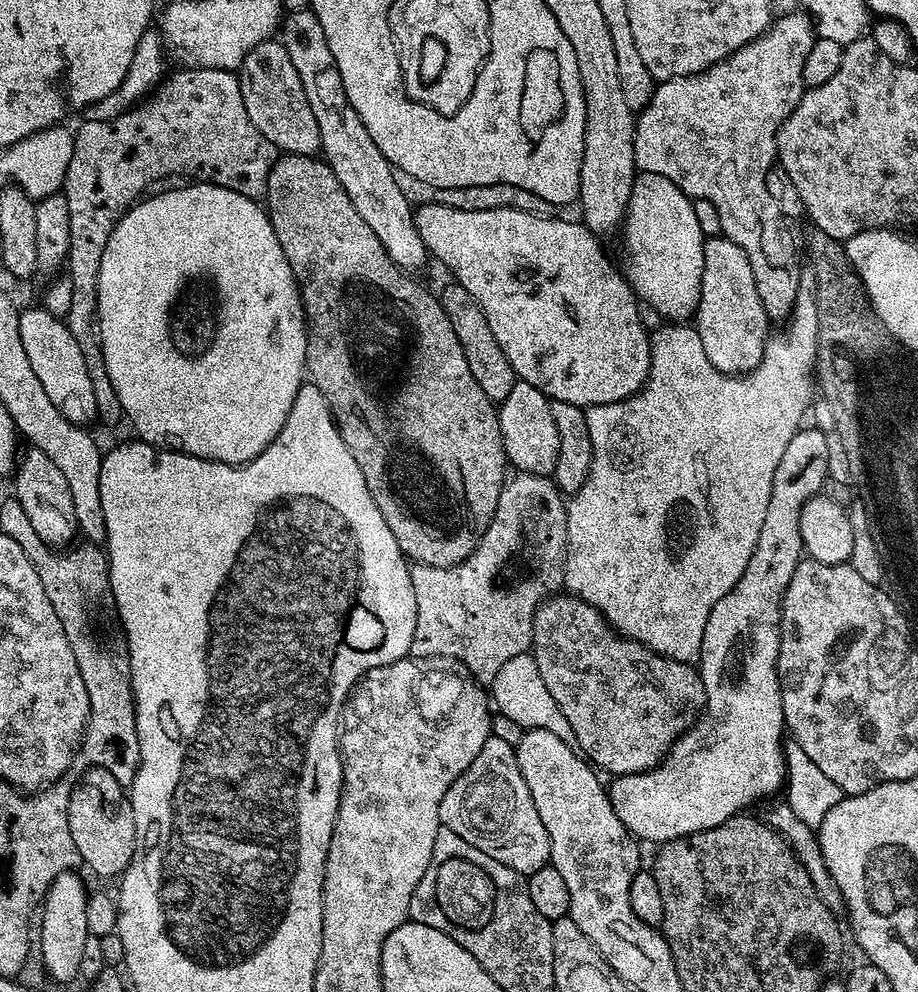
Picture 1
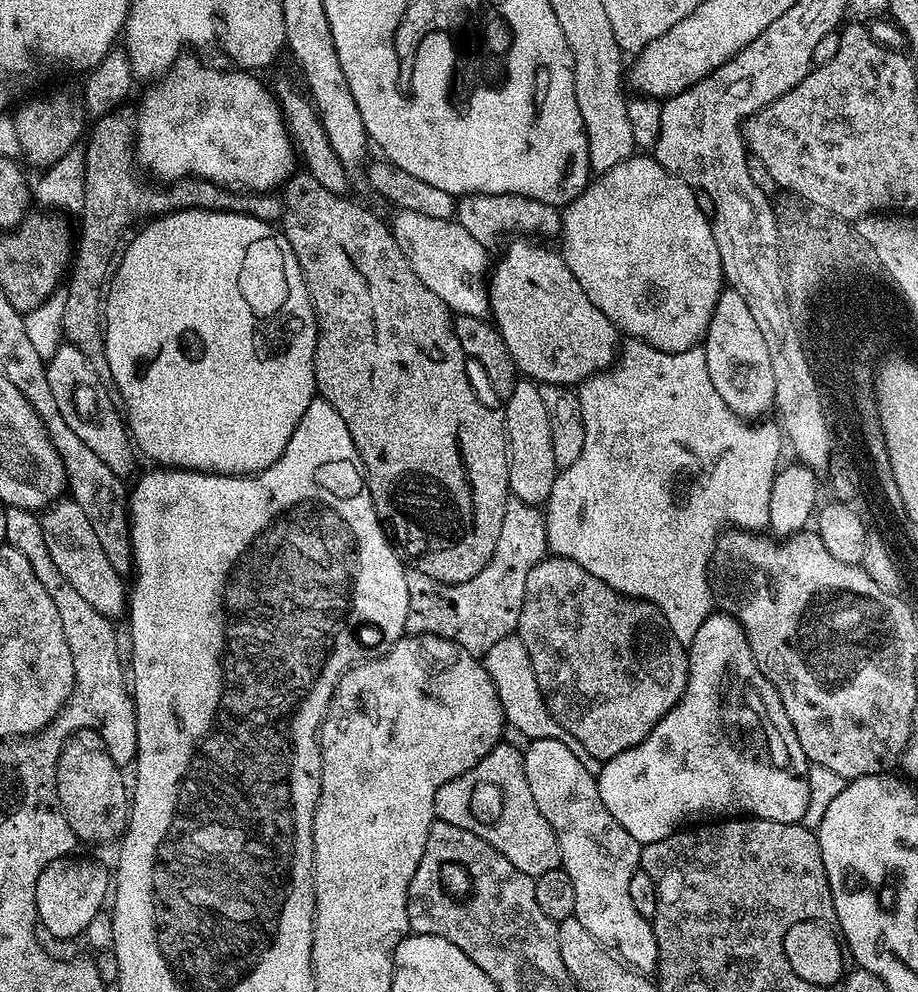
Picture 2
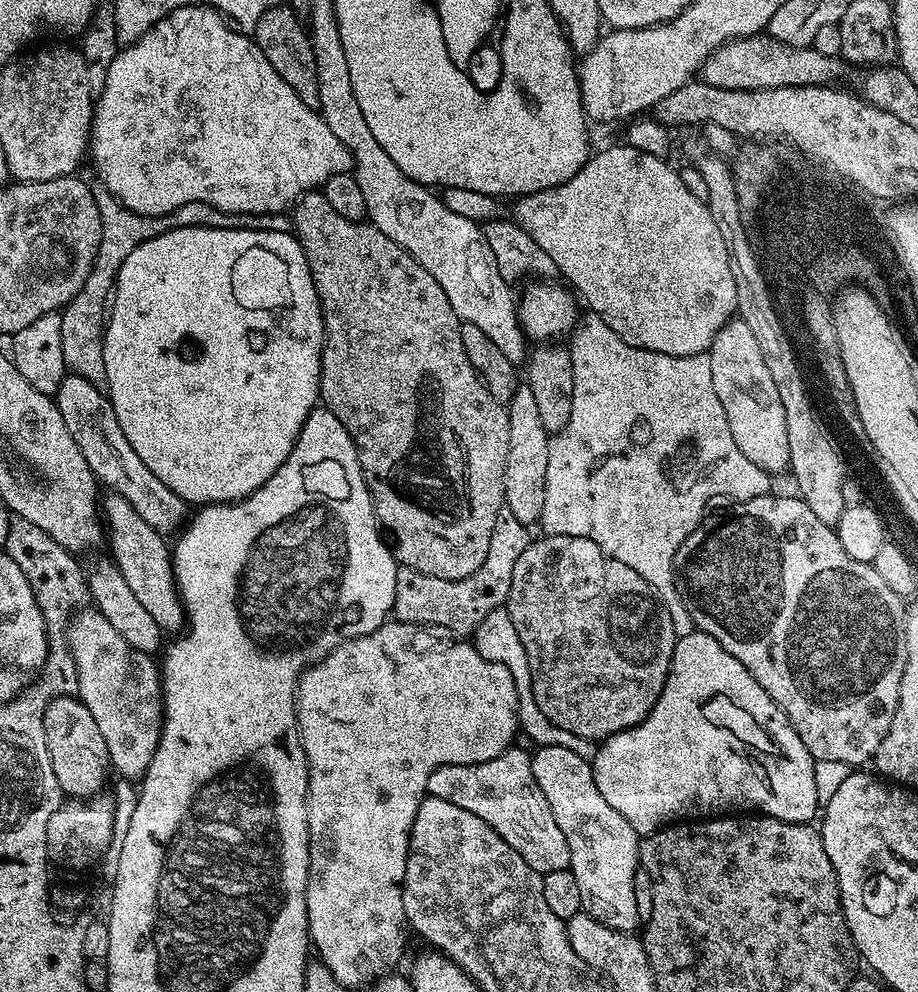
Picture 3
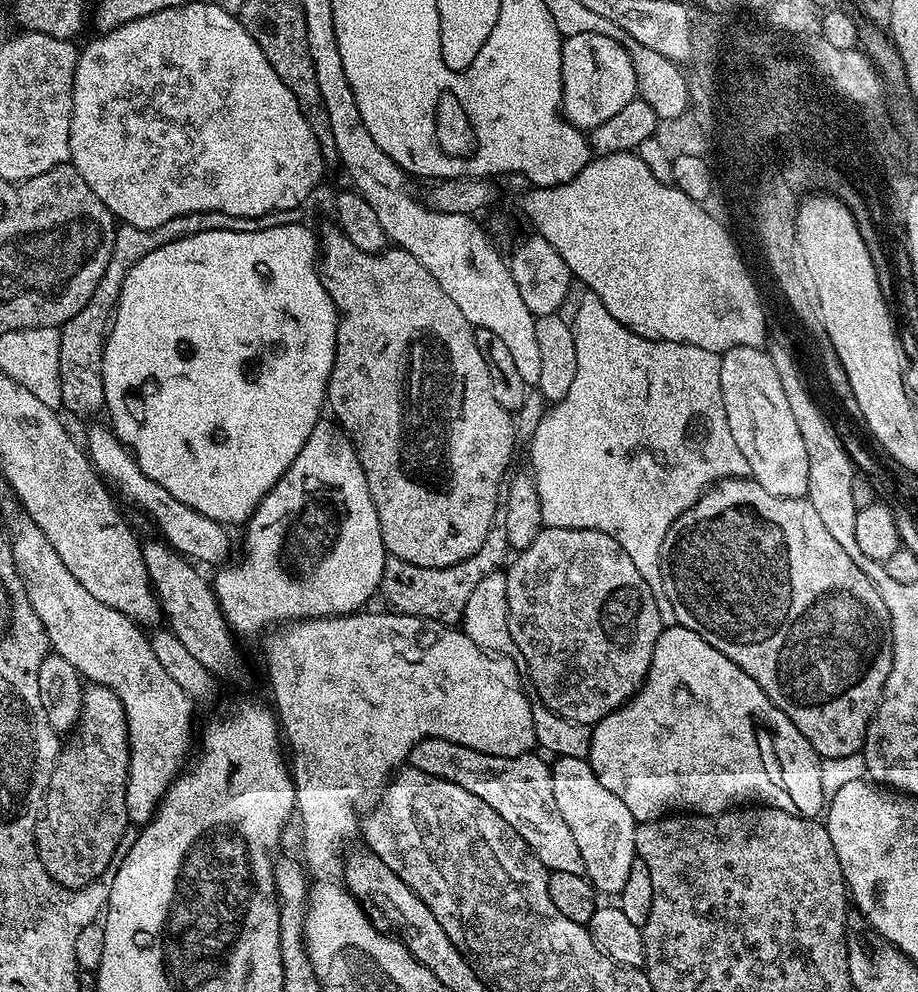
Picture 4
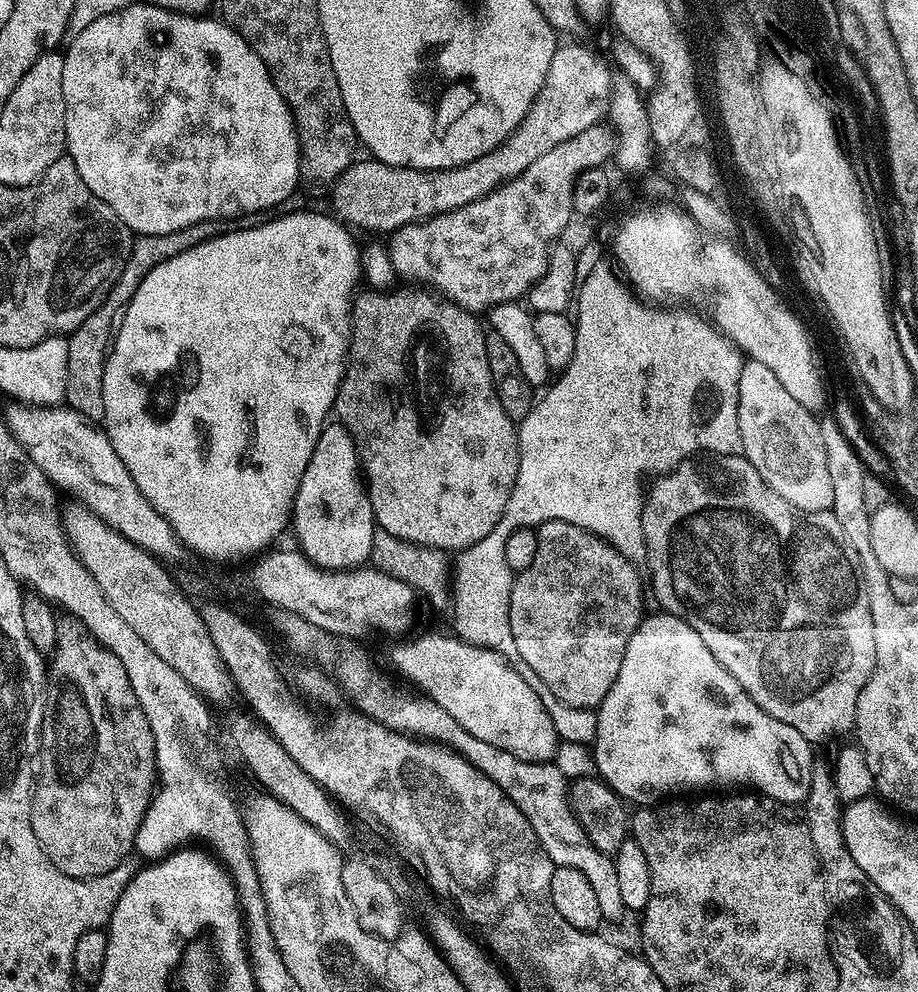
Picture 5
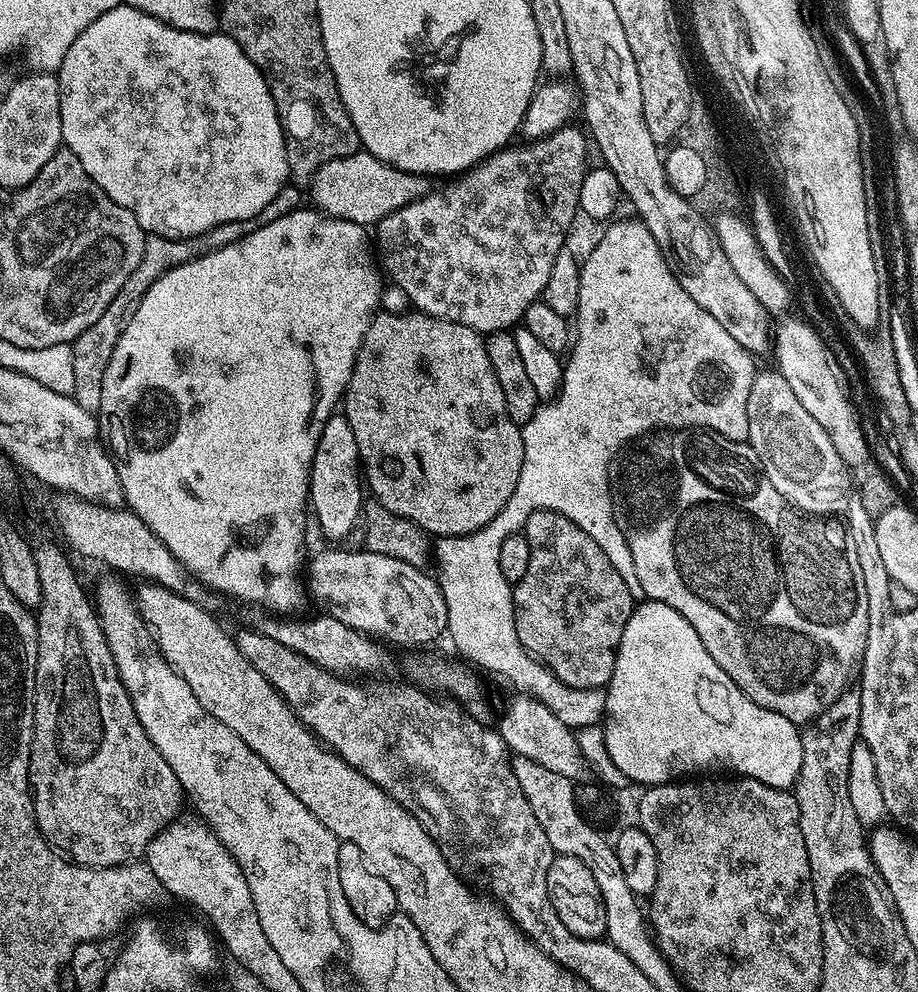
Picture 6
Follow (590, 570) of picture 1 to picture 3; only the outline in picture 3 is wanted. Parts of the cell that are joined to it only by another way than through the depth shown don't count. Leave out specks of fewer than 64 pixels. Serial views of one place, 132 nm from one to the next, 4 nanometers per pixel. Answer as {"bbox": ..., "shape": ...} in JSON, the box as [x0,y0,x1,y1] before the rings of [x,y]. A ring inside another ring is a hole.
{"bbox":[538,315,773,637],"shape":[[[587,315],[579,317],[570,336],[570,341],[572,340],[570,351],[574,366],[574,410],[570,410],[570,422],[566,422],[566,426],[555,433],[548,442],[550,462],[546,462],[546,502],[542,506],[538,524],[539,527],[544,527],[543,531],[549,536],[590,538],[590,542],[594,542],[610,558],[618,562],[626,562],[626,566],[638,570],[638,574],[642,574],[644,581],[656,589],[657,597],[668,609],[677,637],[685,636],[694,631],[694,625],[683,599],[676,591],[674,558],[678,546],[682,546],[684,539],[700,525],[700,521],[706,515],[704,507],[715,496],[729,496],[729,501],[732,502],[766,496],[769,495],[771,488],[768,487],[771,486],[773,477],[766,470],[754,466],[754,462],[750,462],[750,458],[746,458],[746,454],[738,450],[738,442],[734,442],[734,434],[730,434],[730,426],[724,423],[722,402],[718,402],[718,394],[714,394],[714,382],[710,378],[710,358],[707,354],[699,352],[689,356],[671,356],[638,346],[630,346],[630,342],[626,342],[617,332],[610,330],[610,326],[606,326],[606,322],[602,322],[600,316]]]}

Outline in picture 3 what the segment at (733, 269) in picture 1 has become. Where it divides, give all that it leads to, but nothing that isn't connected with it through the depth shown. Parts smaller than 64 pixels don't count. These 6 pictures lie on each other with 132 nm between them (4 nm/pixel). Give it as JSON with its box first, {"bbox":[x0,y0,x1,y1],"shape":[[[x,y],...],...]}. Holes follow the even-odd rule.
{"bbox":[707,318,790,474],"shape":[[[738,318],[729,320],[712,340],[707,353],[710,358],[710,378],[714,382],[714,394],[722,402],[724,423],[730,426],[738,450],[769,474],[777,474],[790,465],[790,438],[786,434],[786,410],[774,386],[774,377],[762,358],[762,350],[754,338],[750,326]]]}

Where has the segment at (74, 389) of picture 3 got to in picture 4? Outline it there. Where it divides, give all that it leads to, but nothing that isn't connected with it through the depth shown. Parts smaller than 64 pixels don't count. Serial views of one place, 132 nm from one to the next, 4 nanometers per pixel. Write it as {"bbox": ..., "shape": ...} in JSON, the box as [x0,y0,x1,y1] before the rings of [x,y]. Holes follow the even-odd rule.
{"bbox":[86,423,232,566],"shape":[[[107,423],[96,424],[89,430],[86,451],[93,468],[100,473],[101,477],[117,493],[120,491],[130,503],[137,504],[156,523],[157,530],[164,535],[161,537],[169,548],[201,565],[216,564],[215,566],[220,566],[227,561],[224,559],[227,558],[228,551],[232,548],[232,540],[228,537],[229,529],[225,525],[219,524],[214,518],[206,518],[206,514],[198,514],[198,510],[190,510],[190,506],[178,502],[178,498],[174,498],[174,494],[162,490],[162,486],[158,486],[158,482],[146,478],[146,474],[142,474],[142,470],[131,452],[117,438],[116,433]]]}

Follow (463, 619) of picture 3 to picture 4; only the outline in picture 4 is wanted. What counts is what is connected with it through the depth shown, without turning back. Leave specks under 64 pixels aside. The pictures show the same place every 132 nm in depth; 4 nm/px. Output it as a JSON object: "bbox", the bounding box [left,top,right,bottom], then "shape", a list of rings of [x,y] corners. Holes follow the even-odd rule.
{"bbox":[379,523,510,626],"shape":[[[503,523],[492,525],[490,534],[486,534],[486,542],[470,558],[458,562],[454,566],[431,568],[430,566],[414,566],[414,562],[402,562],[402,558],[388,556],[384,561],[382,582],[379,595],[389,609],[402,616],[417,616],[423,620],[433,620],[439,624],[456,626],[464,619],[466,602],[470,602],[470,594],[474,594],[474,586],[478,582],[488,580],[491,572],[509,559],[510,549]]]}

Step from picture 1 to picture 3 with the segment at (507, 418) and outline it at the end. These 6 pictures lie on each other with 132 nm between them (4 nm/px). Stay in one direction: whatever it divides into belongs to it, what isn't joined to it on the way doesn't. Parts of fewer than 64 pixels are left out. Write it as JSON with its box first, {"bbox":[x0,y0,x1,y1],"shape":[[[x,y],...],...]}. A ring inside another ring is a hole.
{"bbox":[504,386,550,526],"shape":[[[526,386],[517,387],[514,398],[506,405],[510,418],[510,454],[506,454],[506,478],[504,479],[504,507],[518,518],[518,522],[529,526],[535,525],[542,514],[546,502],[546,462],[550,462],[548,442],[550,434],[542,426],[542,414],[538,414],[538,405],[534,393]]]}

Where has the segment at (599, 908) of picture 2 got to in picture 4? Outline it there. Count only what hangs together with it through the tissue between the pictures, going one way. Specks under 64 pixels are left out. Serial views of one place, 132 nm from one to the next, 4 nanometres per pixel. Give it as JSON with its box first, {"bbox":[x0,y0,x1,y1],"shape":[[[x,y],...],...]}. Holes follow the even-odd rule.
{"bbox":[550,756,638,898],"shape":[[[558,756],[550,765],[552,770],[552,781],[554,782],[554,802],[558,805],[566,826],[570,826],[570,834],[574,834],[574,843],[578,845],[578,851],[582,854],[582,866],[584,875],[592,883],[597,893],[604,892],[612,898],[619,897],[622,886],[626,886],[626,878],[630,874],[630,866],[638,858],[636,855],[636,826],[637,820],[626,810],[615,794],[610,794],[602,782],[594,774],[592,765],[582,758],[566,758]]]}

